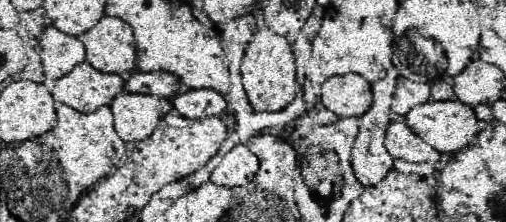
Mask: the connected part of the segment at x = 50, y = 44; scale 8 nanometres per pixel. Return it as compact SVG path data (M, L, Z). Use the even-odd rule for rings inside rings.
M47 27L41 45L43 45L41 65L45 69L47 79L59 79L79 63L81 41L73 35L61 33L55 27Z

